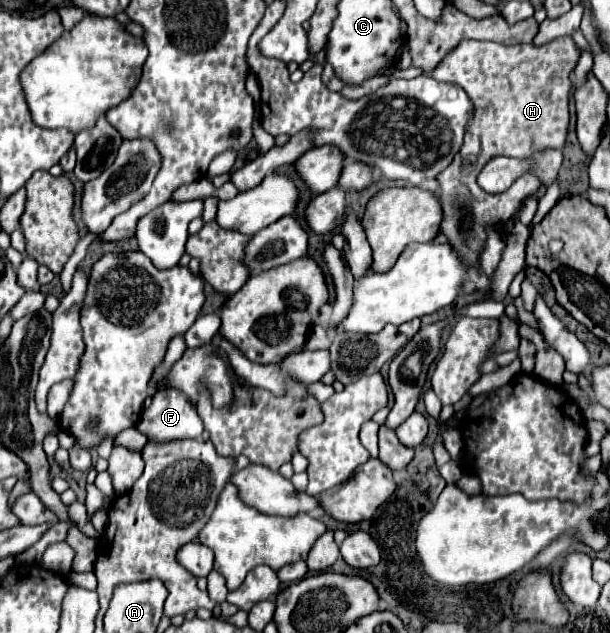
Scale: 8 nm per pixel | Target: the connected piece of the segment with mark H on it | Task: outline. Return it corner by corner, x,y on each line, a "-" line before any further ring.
568,36
542,46
504,46
496,42
462,40
458,48
452,50
432,72
432,78
440,82
462,86
474,106
460,152
454,156
452,164
438,174
438,182
442,186
440,202
444,210
442,232
468,266
478,266
478,254
482,250
482,242
486,242
486,226
504,226
512,218
516,206
540,188
540,178
526,172
508,190
490,194
476,182
480,170
494,156
524,160
538,150
564,148
570,122
570,74
578,60
580,48

